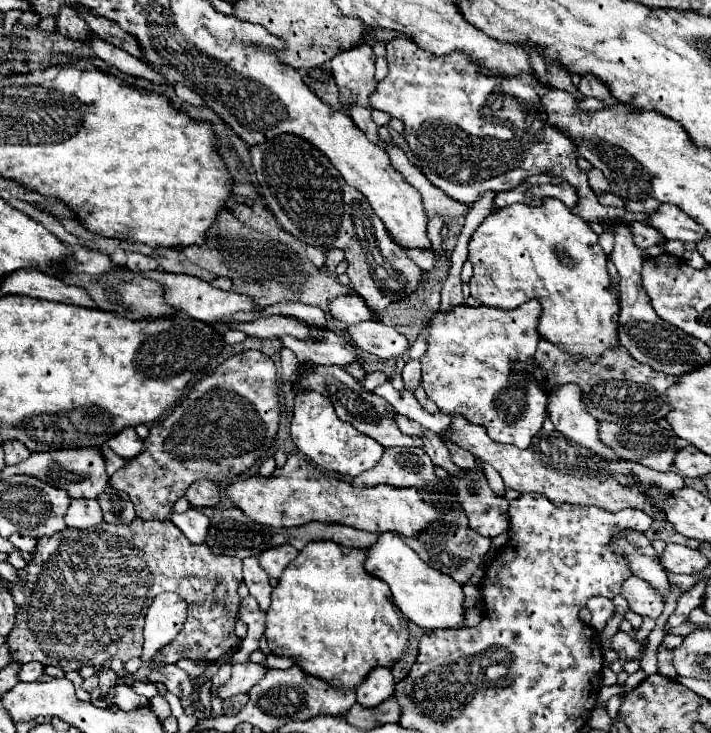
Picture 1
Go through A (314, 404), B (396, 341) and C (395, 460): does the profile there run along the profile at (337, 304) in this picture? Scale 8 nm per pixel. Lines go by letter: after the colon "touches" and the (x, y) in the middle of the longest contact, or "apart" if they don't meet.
A: apart
B: touches (364, 321)
C: apart

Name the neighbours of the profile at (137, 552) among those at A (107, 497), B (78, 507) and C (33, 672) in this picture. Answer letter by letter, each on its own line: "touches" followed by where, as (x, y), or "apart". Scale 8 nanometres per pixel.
A: touches (119, 524)
B: touches (85, 528)
C: touches (35, 661)

